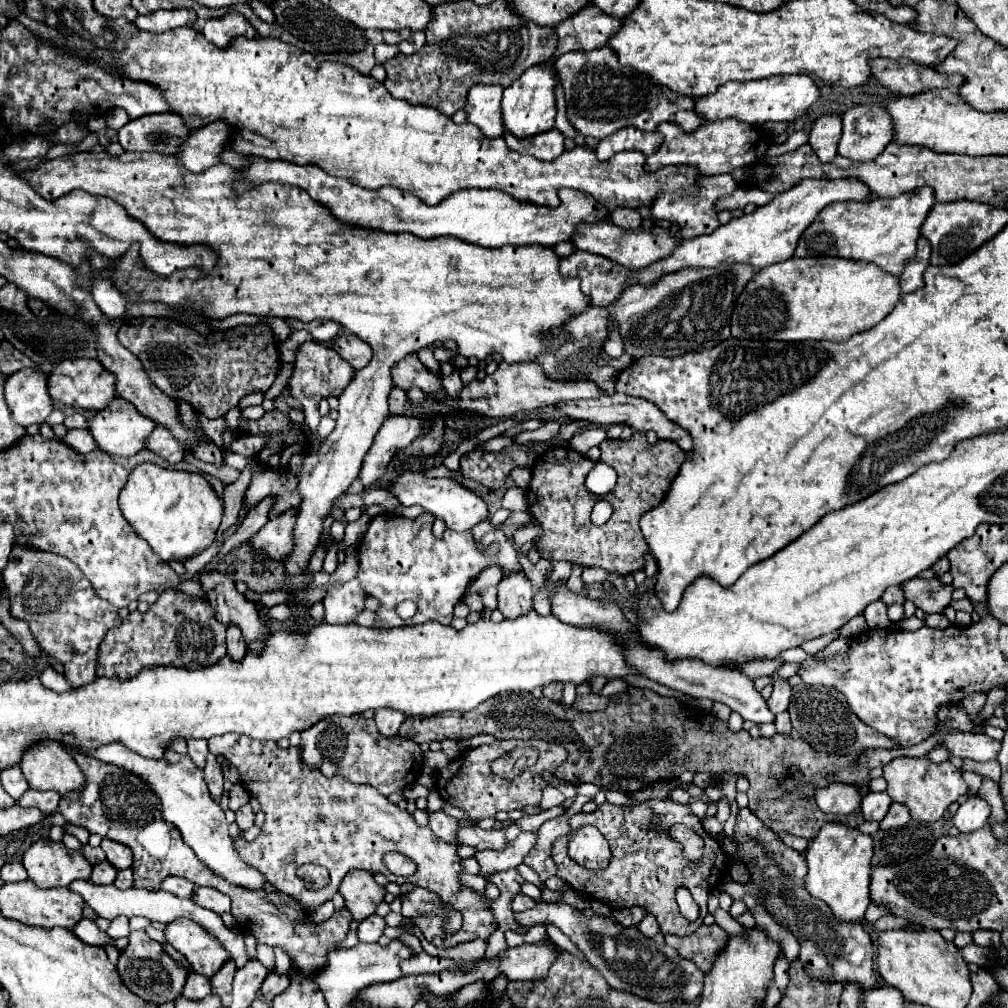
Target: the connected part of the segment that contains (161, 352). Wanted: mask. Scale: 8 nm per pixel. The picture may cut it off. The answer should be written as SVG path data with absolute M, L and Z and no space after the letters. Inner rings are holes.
M130 318L126 320L118 330L118 340L122 346L126 346L130 352L134 352L144 370L148 372L150 380L170 398L188 398L206 418L218 418L224 416L230 408L238 404L238 400L252 392L266 392L282 366L278 344L274 340L272 330L266 324L256 326L236 326L230 330L220 330L208 338L200 338L192 330L186 330L174 320L164 318Z

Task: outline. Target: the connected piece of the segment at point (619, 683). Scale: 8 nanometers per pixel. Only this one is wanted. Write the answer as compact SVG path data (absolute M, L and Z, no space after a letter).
M623 679L608 680L603 689L600 691L600 695L612 696L626 691L629 685Z

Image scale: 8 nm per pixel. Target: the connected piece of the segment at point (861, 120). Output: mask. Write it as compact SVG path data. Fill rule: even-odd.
M860 104L852 106L842 114L842 138L838 144L838 154L850 158L854 162L870 162L874 160L892 140L892 122L884 112L874 108L878 104Z

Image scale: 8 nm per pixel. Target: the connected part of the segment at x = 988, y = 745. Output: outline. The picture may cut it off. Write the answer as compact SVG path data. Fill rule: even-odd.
M958 732L958 734L946 734L942 744L946 744L946 748L958 756L958 758L972 758L978 762L986 762L986 760L994 760L1000 752L1000 740L990 738L984 732Z

